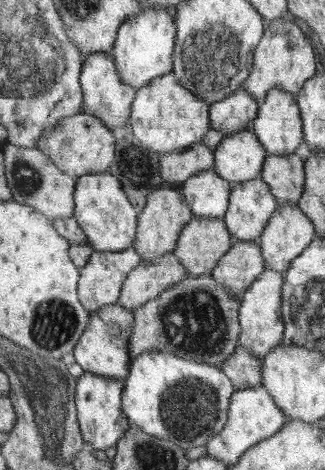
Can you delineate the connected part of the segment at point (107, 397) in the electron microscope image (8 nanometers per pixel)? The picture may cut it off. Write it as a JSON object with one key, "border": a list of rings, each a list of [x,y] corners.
{"border":[[[85,372],[79,379],[76,388],[76,407],[78,408],[78,422],[82,436],[88,446],[97,450],[106,450],[119,440],[132,426],[122,406],[122,396],[125,391],[124,380],[115,380],[101,375]]]}

